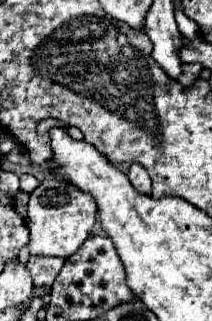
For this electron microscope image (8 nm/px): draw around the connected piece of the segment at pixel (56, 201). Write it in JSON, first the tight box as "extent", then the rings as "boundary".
{"extent":[27,180,97,258],"boundary":[[[43,180],[31,192],[29,198],[29,212],[27,212],[27,226],[31,230],[31,240],[27,244],[29,254],[69,258],[91,234],[95,216],[97,216],[97,206],[93,196],[77,190],[65,180]]]}

